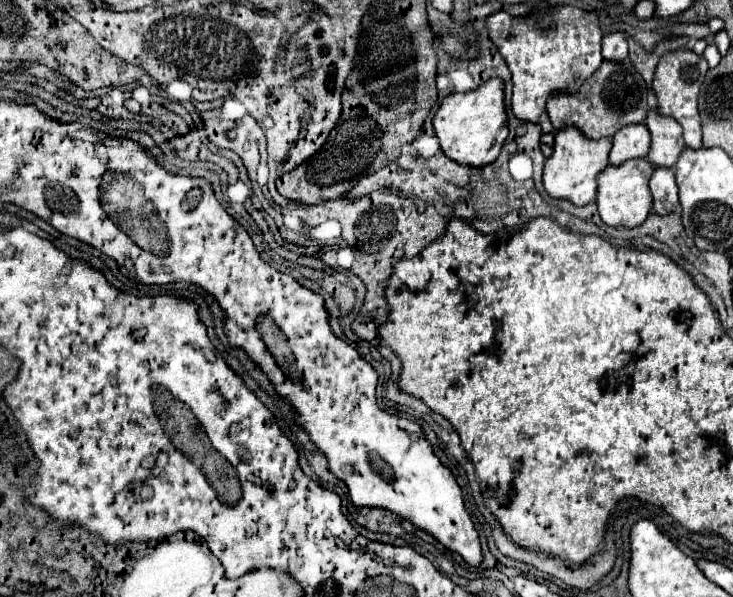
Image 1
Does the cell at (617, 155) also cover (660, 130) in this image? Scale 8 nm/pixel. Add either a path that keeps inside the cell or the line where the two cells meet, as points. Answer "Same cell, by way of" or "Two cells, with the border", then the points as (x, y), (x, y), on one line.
Two cells, with the border (645, 123), (645, 126), (647, 126), (647, 128), (649, 129), (651, 135), (651, 145), (649, 148), (648, 156), (646, 158)

